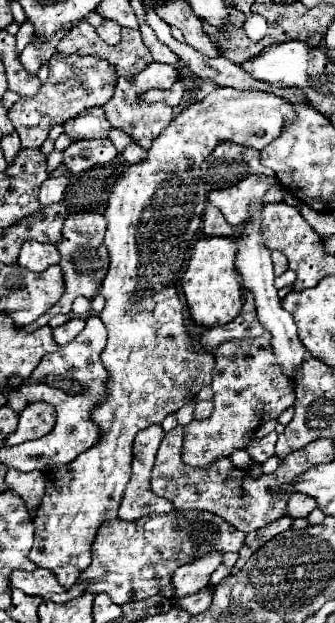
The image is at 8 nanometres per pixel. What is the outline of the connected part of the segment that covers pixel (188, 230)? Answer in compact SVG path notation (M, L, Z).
M230 87L216 89L202 101L184 107L172 119L170 127L166 127L154 139L152 147L146 151L146 157L126 167L126 171L114 183L104 213L108 219L104 243L110 253L110 271L100 289L100 293L106 297L106 307L100 313L100 319L108 329L108 343L102 353L102 361L110 371L110 381L108 399L92 411L92 419L100 425L102 437L90 451L78 455L72 463L46 473L46 493L34 515L36 537L28 553L30 561L36 567L52 571L64 589L70 589L76 583L80 571L90 565L90 545L98 527L104 521L118 517L118 507L130 479L132 441L136 433L150 425L162 423L166 415L176 413L188 405L188 401L194 401L200 389L212 383L214 357L210 353L198 353L194 347L194 337L190 337L184 325L184 305L180 303L176 291L186 251L194 241L208 201L206 185L200 179L200 165L214 151L214 147L224 141L254 149L270 145L280 135L284 119L290 119L292 113L292 103L278 95L262 91L240 93Z

